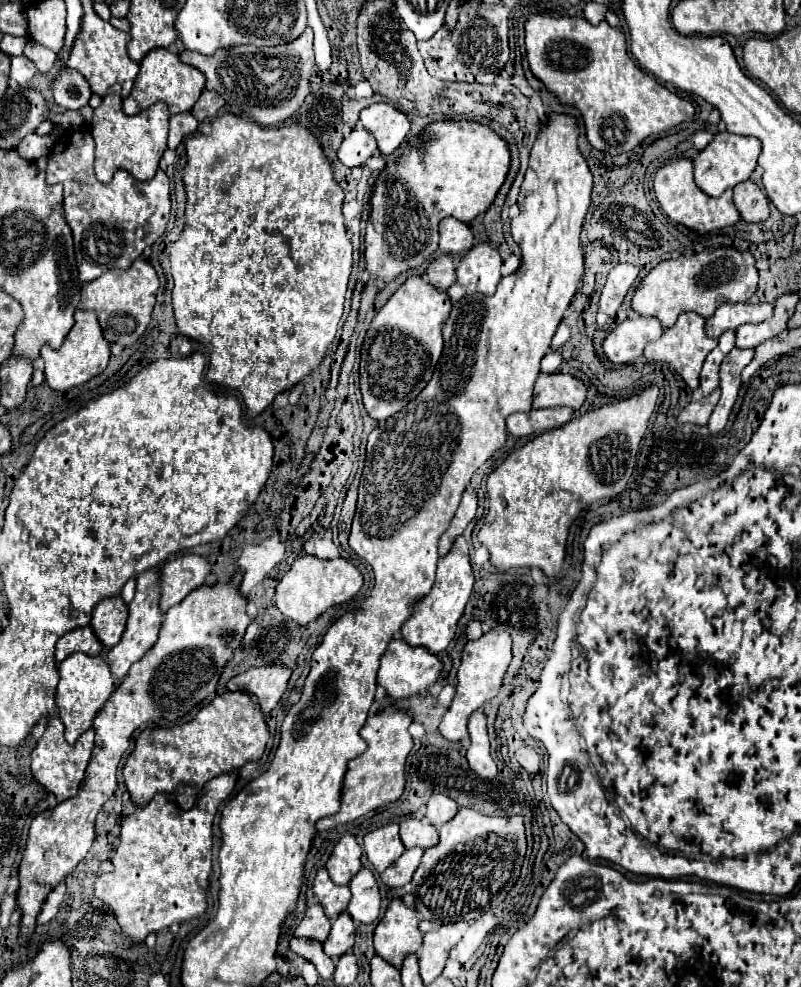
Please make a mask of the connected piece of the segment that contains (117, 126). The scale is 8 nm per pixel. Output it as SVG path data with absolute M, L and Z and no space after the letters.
M115 83L103 103L95 109L91 119L91 133L95 139L95 175L101 183L109 183L117 169L127 169L135 179L147 181L155 177L159 167L159 159L167 149L167 133L169 133L169 109L163 101L157 101L149 109L143 109L137 115L125 115L121 109L123 97L121 87Z

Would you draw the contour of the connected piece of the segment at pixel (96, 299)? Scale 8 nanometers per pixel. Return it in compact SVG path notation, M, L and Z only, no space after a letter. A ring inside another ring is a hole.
M137 259L129 269L111 269L103 277L83 285L81 305L83 309L93 309L99 317L103 335L109 343L121 343L125 347L133 345L151 321L151 311L155 305L155 295L159 289L159 277L147 259Z

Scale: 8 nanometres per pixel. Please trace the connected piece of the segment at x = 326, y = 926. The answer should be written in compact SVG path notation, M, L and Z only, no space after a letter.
M313 903L307 907L305 917L297 925L295 937L311 937L323 943L329 937L329 931L331 931L331 921L325 917L323 907L319 903Z

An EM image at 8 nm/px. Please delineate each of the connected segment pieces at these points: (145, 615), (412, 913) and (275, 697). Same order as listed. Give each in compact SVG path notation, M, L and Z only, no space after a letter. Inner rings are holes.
M155 567L137 577L137 593L135 593L135 599L129 603L127 629L125 629L121 641L115 647L111 647L111 651L107 655L111 673L115 673L119 677L119 681L123 681L129 667L135 661L139 661L155 645L155 641L159 639L159 629L163 623L163 617L165 617L165 613L159 609L159 567Z
M393 899L377 923L373 939L375 953L399 969L407 955L419 951L423 941L417 911L405 907L401 899Z
M251 667L227 683L229 691L247 691L259 699L265 715L279 703L287 689L291 669L287 667Z

